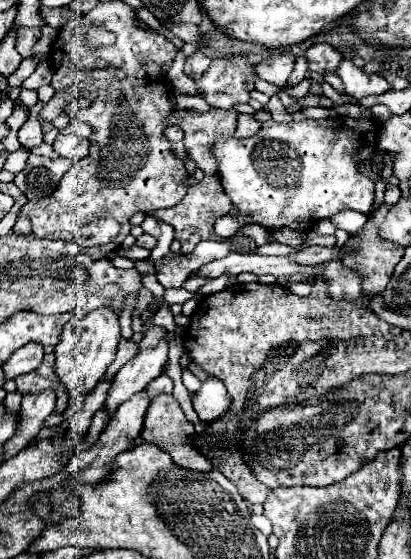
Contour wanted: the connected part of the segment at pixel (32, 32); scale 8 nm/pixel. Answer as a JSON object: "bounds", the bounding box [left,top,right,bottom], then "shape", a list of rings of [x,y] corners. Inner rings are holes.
{"bounds":[17,28,39,58],"shape":[[[17,28],[17,52],[23,58],[31,58],[33,46],[37,40],[39,40],[37,28]]]}

